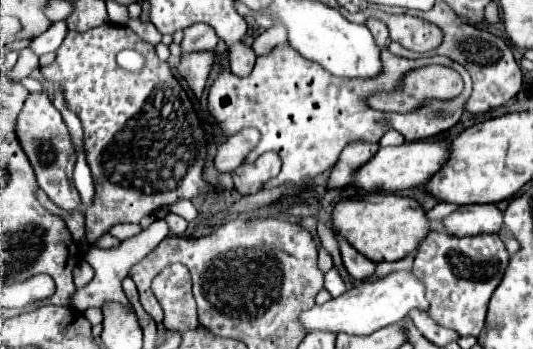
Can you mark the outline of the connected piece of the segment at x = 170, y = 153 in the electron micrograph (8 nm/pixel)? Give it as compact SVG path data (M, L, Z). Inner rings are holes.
M106 22L86 32L70 30L56 52L54 64L42 68L42 74L50 82L62 82L66 104L78 114L84 126L84 148L94 180L94 200L84 212L86 240L90 244L94 244L114 224L140 222L142 216L152 214L156 208L170 206L180 198L192 200L204 190L212 190L212 186L202 180L202 164L206 160L204 130L188 92L172 76L168 62L158 60L154 46L138 38L138 34L128 26ZM124 48L134 48L144 56L146 64L140 72L128 72L118 66L116 54Z

